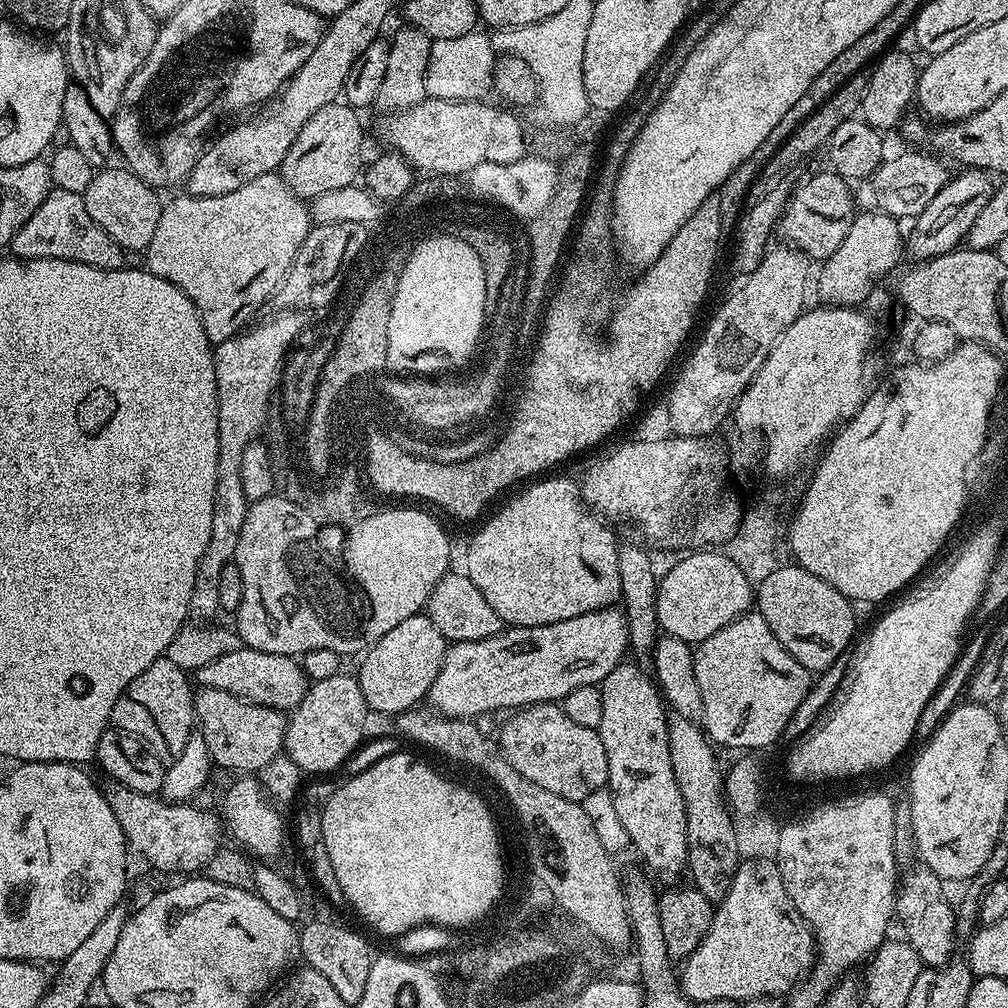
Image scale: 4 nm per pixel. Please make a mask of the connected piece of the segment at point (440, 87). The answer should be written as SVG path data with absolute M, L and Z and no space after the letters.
M477 30L470 34L462 34L462 38L437 40L430 50L430 62L426 82L426 93L433 100L475 100L483 101L487 92L493 91L492 75L498 55L492 49L489 33Z

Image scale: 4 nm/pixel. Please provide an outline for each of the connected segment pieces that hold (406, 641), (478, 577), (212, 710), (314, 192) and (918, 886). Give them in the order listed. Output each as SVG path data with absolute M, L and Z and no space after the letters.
M417 614L398 622L394 630L386 630L382 638L363 653L358 679L362 686L362 696L366 698L373 713L385 712L395 718L401 712L415 709L428 695L434 678L442 670L444 656L448 652L449 641L444 639L438 626L426 614Z
M564 476L558 477L557 480L544 479L548 478L537 479L535 483L528 486L533 486L533 488L528 488L521 496L514 497L505 508L498 509L473 534L472 541L468 544L468 568L466 567L466 575L474 582L474 586L478 586L478 590L482 590L482 598L486 598L486 602L490 602L490 606L498 614L500 620L505 625L514 628L533 628L534 626L549 624L550 622L562 622L566 618L578 618L578 614L592 612L592 600L596 600L596 596L600 596L600 576L613 576L618 570L618 568L606 567L608 564L618 564L618 539L616 540L615 534L604 525L607 523L597 513L589 510L583 499L577 495L577 481L575 484L574 481L567 480Z
M200 688L194 696L194 720L206 738L213 765L233 774L258 774L284 752L288 716L277 708L267 708L239 700L234 694L217 688Z
M333 102L322 106L302 126L278 169L278 175L294 195L315 198L326 194L326 190L342 190L357 183L365 163L364 128L360 125L360 116L351 104Z
M923 862L912 866L908 877L899 881L894 916L904 927L903 935L916 952L917 961L925 967L944 966L953 959L952 947L958 939L954 904L944 897L945 885L939 876L935 876Z

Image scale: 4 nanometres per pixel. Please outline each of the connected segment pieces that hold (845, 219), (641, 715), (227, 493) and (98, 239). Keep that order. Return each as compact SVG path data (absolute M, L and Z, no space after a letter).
M831 170L816 172L809 180L802 181L793 190L792 196L790 192L780 214L778 232L788 239L785 241L791 247L800 249L813 261L823 262L834 254L834 250L838 250L838 246L842 246L842 238L846 238L852 217L857 212L858 205L849 181L843 180L837 172Z
M621 662L610 674L606 674L604 681L600 683L599 690L602 694L602 722L598 729L602 738L602 746L606 746L606 762L608 763L608 782L607 789L614 798L614 807L618 809L618 819L622 821L622 826L628 835L628 843L640 854L641 858L657 872L664 880L676 882L680 875L685 875L688 862L688 831L686 830L686 806L682 802L682 790L678 790L678 782L674 778L674 766L670 762L670 742L668 741L668 721L669 713L666 711L666 701L658 687L657 681L651 675L648 676L640 668L635 668L629 662Z
M284 310L281 313L281 316L276 316L257 328L249 327L241 334L215 345L212 354L212 360L216 364L214 374L218 402L218 482L214 490L214 522L210 530L210 542L206 546L206 554L202 554L202 562L198 564L194 594L190 594L188 620L193 625L207 625L215 621L212 619L216 612L221 611L218 582L222 579L222 570L226 570L226 566L236 559L238 538L242 534L242 522L246 522L250 503L246 498L246 490L242 490L240 471L244 452L263 430L264 423L268 420L268 403L271 400L273 403L286 357L305 331L303 311Z
M53 188L42 202L42 206L38 206L38 210L30 214L22 230L14 234L10 252L13 257L22 260L54 258L102 270L118 270L125 267L126 253L125 249L116 245L114 238L110 238L110 234L106 234L106 230L102 230L102 226L98 226L98 222L94 222L94 218L90 218L83 195L61 188Z

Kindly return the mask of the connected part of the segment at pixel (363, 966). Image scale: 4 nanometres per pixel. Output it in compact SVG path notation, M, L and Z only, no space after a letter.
M312 920L305 928L299 929L300 956L309 968L318 970L334 986L334 991L342 997L342 1002L354 1006L366 991L366 981L370 979L370 970L374 951L364 936L359 936L352 928L343 928L340 924L331 924L328 920Z

